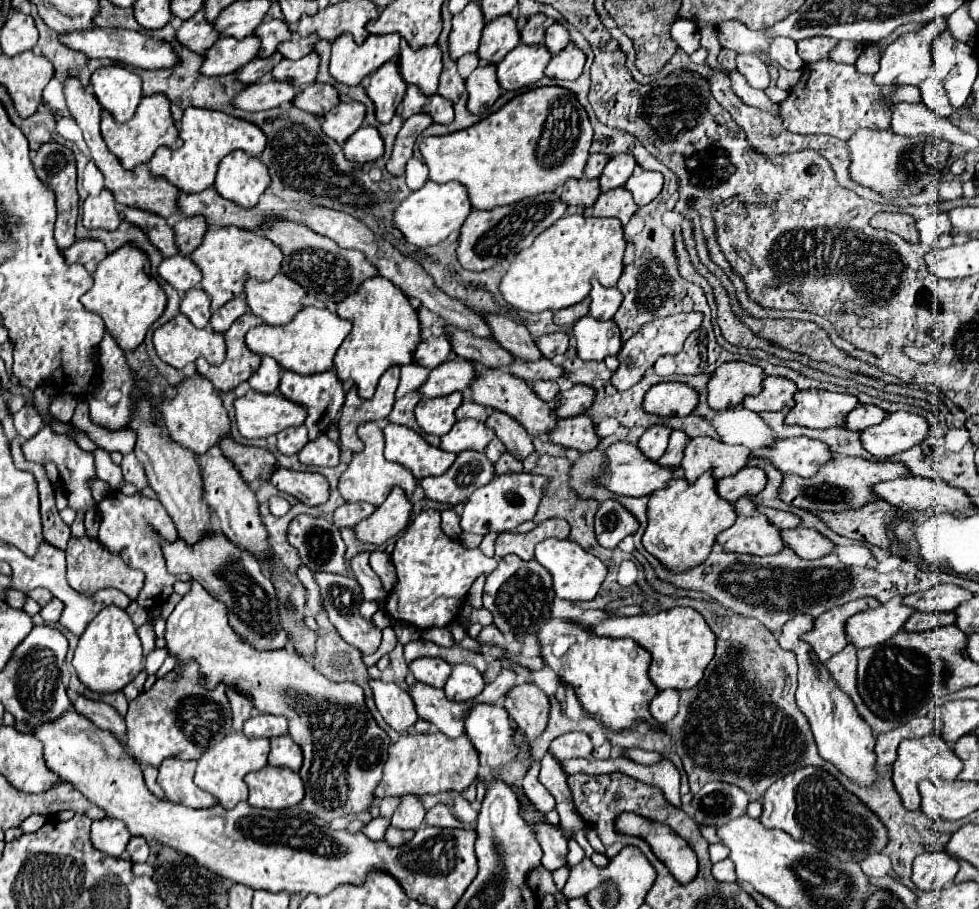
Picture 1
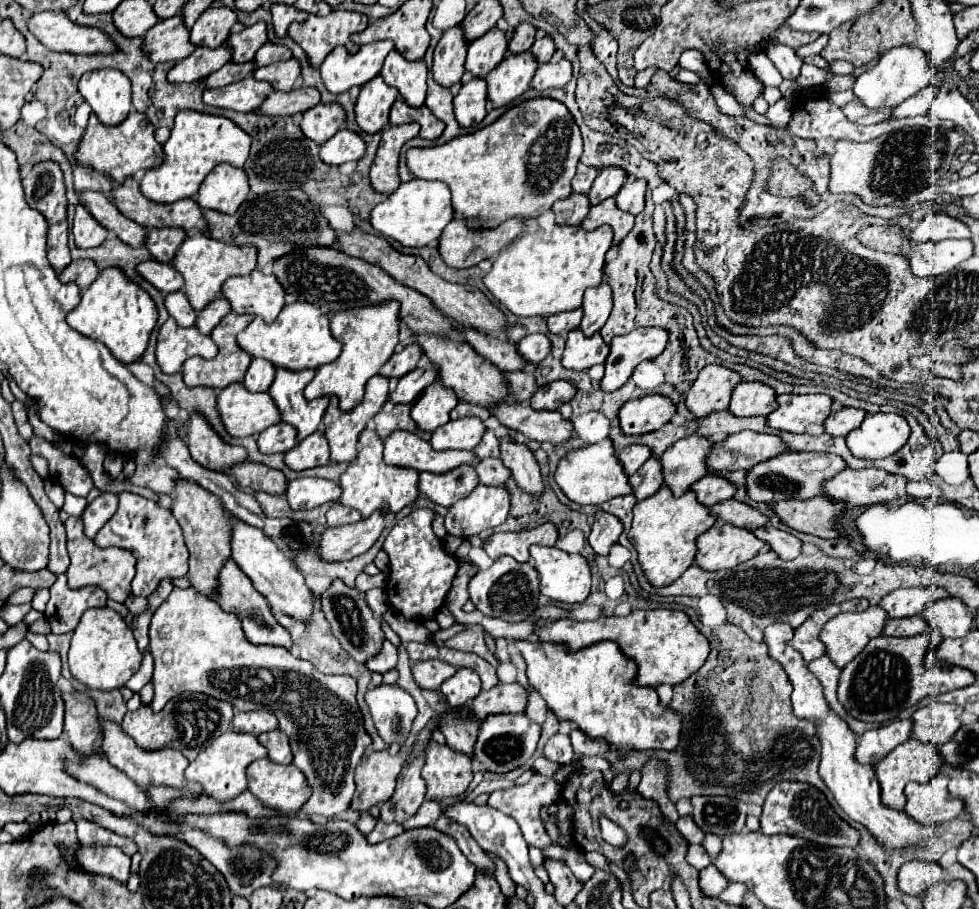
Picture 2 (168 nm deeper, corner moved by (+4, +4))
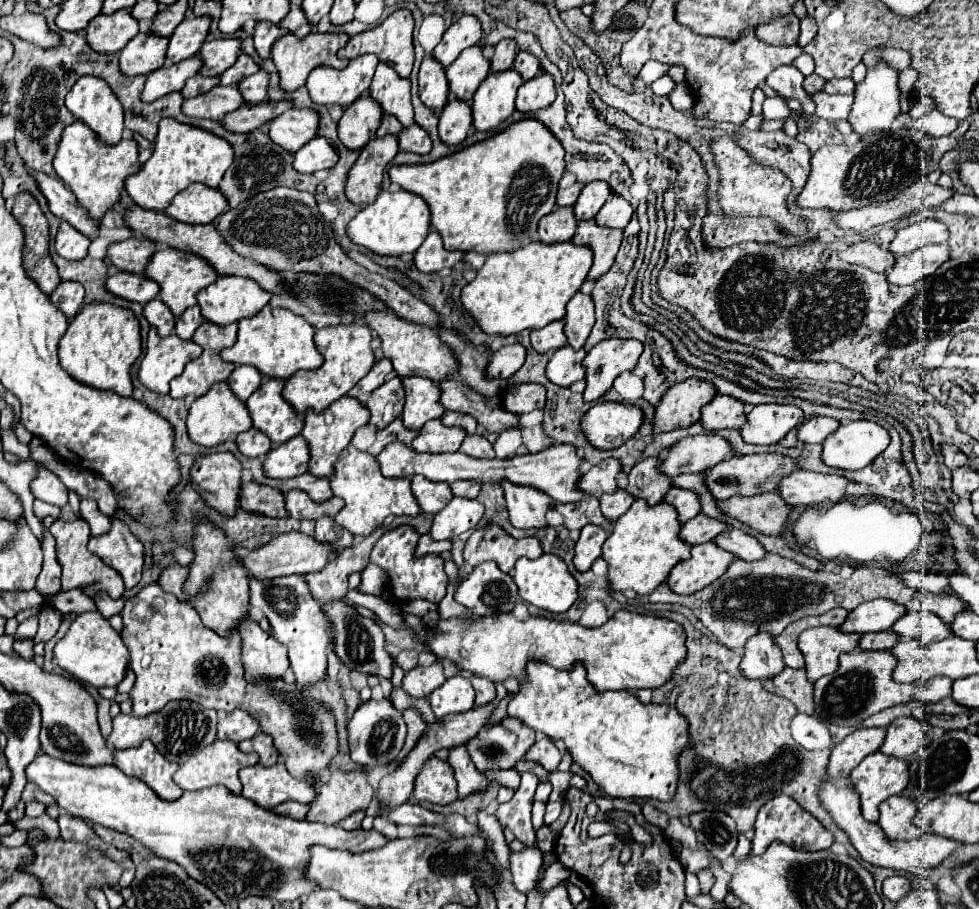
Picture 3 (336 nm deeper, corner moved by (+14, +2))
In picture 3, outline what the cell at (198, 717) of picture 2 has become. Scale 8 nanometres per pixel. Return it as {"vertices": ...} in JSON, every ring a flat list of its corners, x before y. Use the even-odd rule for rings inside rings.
{"vertices":[[176,700,176,702,168,702,160,712,148,714,144,718,118,714,114,718,114,730,106,742,114,750,124,750,124,748,136,748,142,744,142,740,148,738,166,760,182,764,184,760,188,760,188,756,200,752,200,748,216,740,216,724,218,724,216,710,204,708,196,702]]}

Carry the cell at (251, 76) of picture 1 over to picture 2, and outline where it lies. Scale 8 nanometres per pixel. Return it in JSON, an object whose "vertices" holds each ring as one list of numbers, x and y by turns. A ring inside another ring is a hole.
{"vertices":[[228,62,218,72,210,74,206,78,206,88,222,88,222,86,228,86,232,82,238,82,238,80,250,76,254,72,254,68,256,68,254,62,242,62,242,64]]}

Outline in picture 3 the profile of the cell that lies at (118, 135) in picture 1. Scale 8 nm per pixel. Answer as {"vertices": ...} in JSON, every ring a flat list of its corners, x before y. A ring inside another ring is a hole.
{"vertices":[[74,122,62,132,62,140,54,158,54,170,58,178,74,192,78,204,82,204,88,216,92,220,102,220,102,216,120,202,124,180,140,172,138,146,134,140,122,140,116,146,104,146,82,122]]}

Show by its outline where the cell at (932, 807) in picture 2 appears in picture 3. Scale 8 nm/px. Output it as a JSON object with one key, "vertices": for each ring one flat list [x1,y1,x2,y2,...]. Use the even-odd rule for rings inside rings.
{"vertices":[[898,794,880,804,878,824,888,840,914,840,924,834,918,826,914,826,914,814,914,798,910,798,908,794]]}

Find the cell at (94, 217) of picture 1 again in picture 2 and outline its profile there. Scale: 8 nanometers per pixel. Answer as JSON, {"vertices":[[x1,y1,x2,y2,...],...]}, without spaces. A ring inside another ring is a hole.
{"vertices":[[78,204,72,234,74,234,76,246,90,248,90,246,100,246,108,238,110,232,102,230,102,226,98,226,98,222,94,222,94,218,90,218,90,212,86,210,86,206]]}

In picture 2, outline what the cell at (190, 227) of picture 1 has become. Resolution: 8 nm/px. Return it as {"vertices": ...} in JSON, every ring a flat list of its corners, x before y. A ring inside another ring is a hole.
{"vertices":[[150,228,146,246,152,254,152,258,160,262,172,262,174,250,182,246,186,240,186,232,182,228]]}

